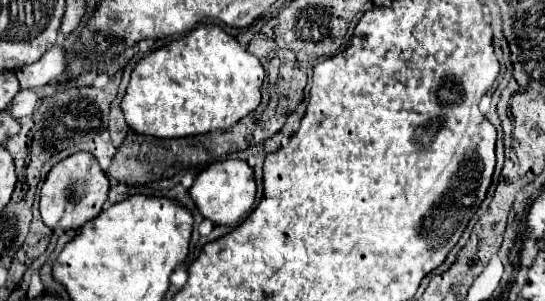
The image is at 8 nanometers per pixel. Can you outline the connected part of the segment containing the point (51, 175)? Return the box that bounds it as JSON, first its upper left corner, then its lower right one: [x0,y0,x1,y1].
[40,152,108,228]

